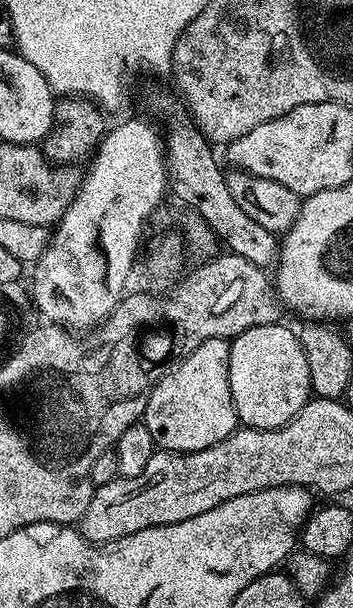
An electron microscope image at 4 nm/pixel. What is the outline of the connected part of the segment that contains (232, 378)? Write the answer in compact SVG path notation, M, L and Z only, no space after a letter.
M283 323L254 325L244 333L239 333L230 342L229 351L229 391L235 404L235 414L248 429L276 429L289 424L312 400L309 363L305 363L305 351L301 351L296 330L286 329Z

